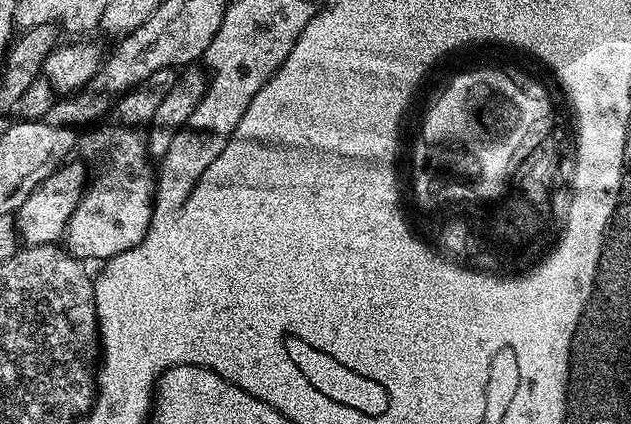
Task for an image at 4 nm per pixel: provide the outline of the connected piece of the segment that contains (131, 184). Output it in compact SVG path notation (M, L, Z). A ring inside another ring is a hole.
M118 134L114 142L118 142L118 146L108 150L110 159L106 167L95 178L93 175L80 204L76 204L76 212L72 212L66 225L64 249L74 258L114 258L120 252L128 252L128 248L136 248L150 227L155 171L152 166L142 166L142 162L138 162L138 138L134 138L134 134Z

